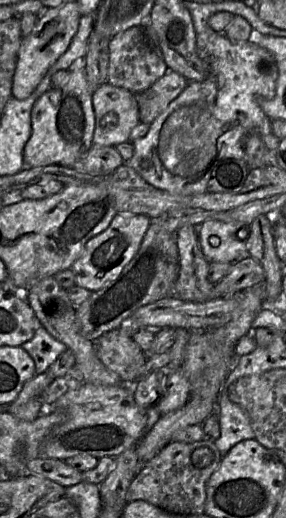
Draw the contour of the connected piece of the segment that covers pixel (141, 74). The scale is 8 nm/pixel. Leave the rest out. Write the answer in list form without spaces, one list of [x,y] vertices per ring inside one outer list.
[[[133,26],[110,39],[109,67],[106,83],[140,93],[150,88],[169,71],[157,49],[148,40],[141,26]]]

